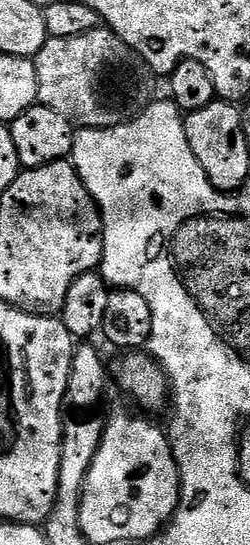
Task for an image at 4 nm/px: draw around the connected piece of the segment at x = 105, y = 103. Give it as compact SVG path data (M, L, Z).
M98 27L73 38L53 38L43 43L37 52L37 78L39 79L38 102L51 111L59 111L74 126L81 129L109 129L113 125L124 125L137 116L154 100L153 80L155 74L135 50L127 47L108 27Z

